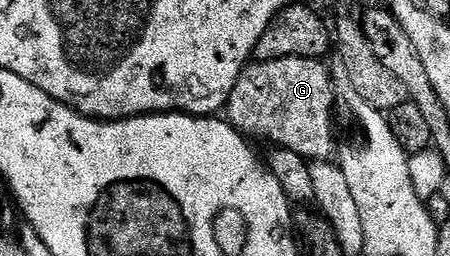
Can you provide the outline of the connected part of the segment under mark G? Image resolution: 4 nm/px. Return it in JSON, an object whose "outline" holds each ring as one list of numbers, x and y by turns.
{"outline":[[283,57,266,63,253,61,245,66,223,111,229,126,250,140,273,143,269,145,297,153,306,161,329,161,335,155,333,103,335,92,330,68,322,60]]}

